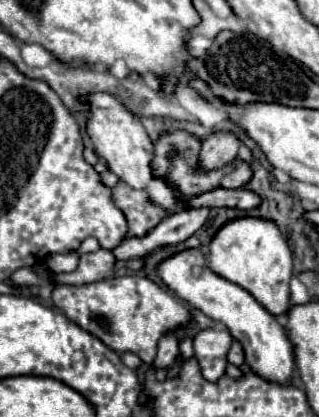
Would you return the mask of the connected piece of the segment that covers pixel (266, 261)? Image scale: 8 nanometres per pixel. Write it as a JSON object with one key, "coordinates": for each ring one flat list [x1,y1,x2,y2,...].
{"coordinates":[[254,216,228,220,210,240,208,266,222,278,250,292,270,314,284,314,290,308,292,252,272,220]]}

